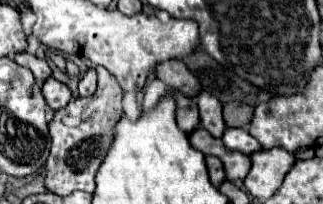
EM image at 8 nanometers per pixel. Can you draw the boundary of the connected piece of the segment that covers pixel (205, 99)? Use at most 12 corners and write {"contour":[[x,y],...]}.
{"contour":[[202,90],[196,96],[200,126],[220,138],[226,124],[218,98]]}

